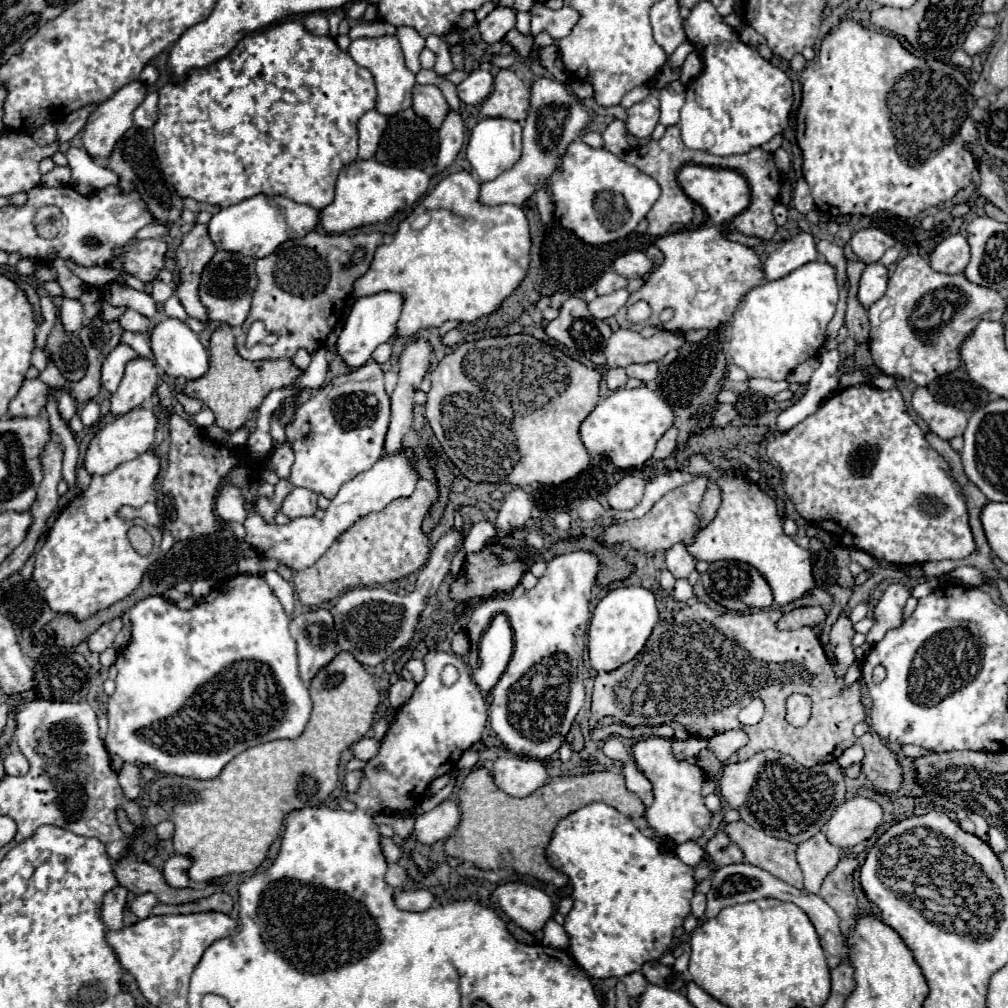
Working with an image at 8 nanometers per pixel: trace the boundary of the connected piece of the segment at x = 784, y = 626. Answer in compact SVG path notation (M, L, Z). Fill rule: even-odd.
M814 606L814 608L798 608L798 610L792 610L788 614L784 614L780 620L778 620L778 630L796 630L796 628L802 628L802 626L818 626L822 624L826 618L824 610L820 606Z

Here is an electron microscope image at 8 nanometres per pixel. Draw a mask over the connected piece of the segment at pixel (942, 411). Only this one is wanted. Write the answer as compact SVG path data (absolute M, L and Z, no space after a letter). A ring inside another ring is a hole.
M916 388L912 396L912 406L930 426L930 430L936 432L942 440L952 440L964 434L964 428L968 424L966 414L952 406L934 402L926 388Z

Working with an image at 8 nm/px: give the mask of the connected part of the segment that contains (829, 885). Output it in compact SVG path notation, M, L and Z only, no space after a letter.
M844 856L838 862L838 866L826 876L822 890L818 894L840 916L842 934L848 934L848 930L854 926L854 918L858 910L858 900L852 884L852 874L856 868L858 868L858 858Z

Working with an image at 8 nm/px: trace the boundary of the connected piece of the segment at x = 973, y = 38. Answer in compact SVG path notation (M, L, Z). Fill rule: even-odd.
M976 26L972 28L972 32L968 32L968 38L964 42L964 52L970 54L970 56L976 56L976 54L982 54L994 40L996 32L992 28L982 28L982 26Z

